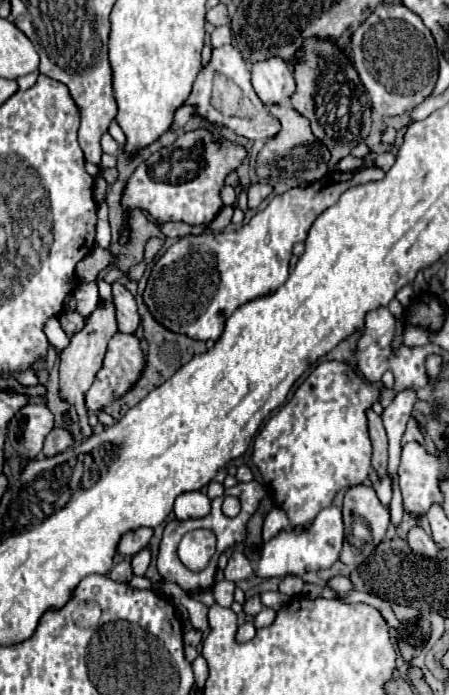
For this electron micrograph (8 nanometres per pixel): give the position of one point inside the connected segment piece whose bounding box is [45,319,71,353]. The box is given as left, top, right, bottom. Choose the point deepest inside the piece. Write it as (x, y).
(58, 340)

